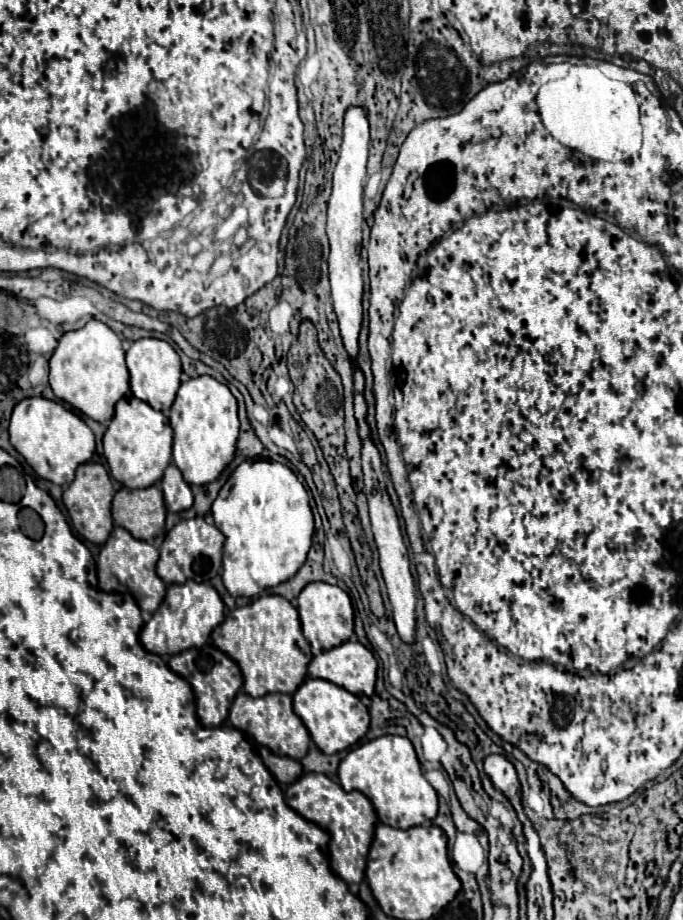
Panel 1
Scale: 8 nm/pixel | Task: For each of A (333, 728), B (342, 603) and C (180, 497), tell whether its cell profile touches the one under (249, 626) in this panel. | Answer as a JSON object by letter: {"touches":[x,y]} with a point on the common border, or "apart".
{"A":{"touches":[300,685]},"B":{"touches":[301,630]},"C":"apart"}

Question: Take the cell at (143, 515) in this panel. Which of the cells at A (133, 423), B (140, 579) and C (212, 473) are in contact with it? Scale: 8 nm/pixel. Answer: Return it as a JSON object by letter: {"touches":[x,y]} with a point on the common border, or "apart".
{"A":{"touches":[137,488]},"B":{"touches":[130,533]},"C":"apart"}

